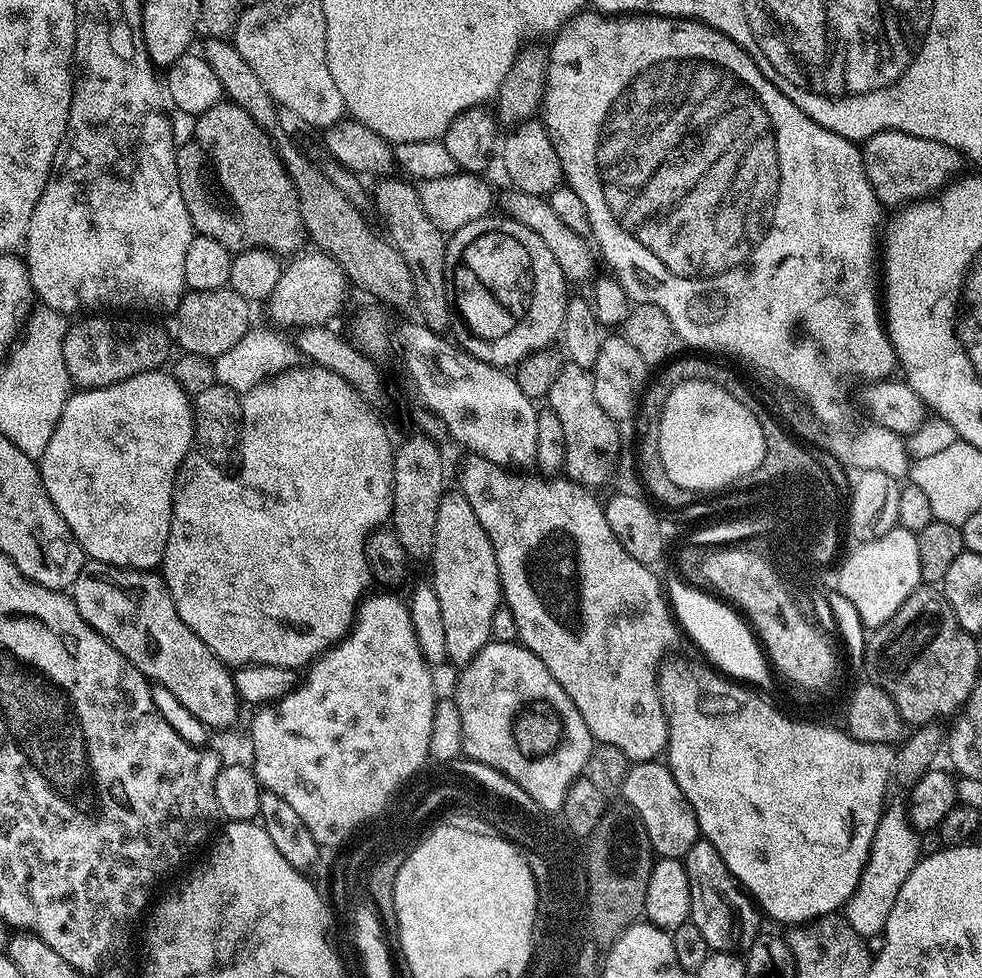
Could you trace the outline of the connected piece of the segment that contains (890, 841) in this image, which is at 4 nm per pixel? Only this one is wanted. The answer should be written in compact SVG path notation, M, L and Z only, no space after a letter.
M889 803L880 815L878 830L874 830L874 842L870 846L862 878L858 878L854 894L850 894L848 903L842 909L843 919L847 920L860 937L879 937L883 933L886 918L890 918L890 910L894 910L898 893L902 891L906 878L910 878L910 870L914 870L921 858L920 837L908 817L907 807L903 803Z

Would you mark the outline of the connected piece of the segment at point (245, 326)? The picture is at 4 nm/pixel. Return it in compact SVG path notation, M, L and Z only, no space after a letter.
M230 287L219 288L218 290L202 290L201 292L185 291L183 298L180 300L180 305L177 306L174 313L174 319L176 319L175 343L177 340L181 344L179 347L183 351L190 354L198 354L199 356L215 358L226 354L226 350L230 350L230 346L235 346L241 340L242 334L246 334L253 323L252 312L248 308L251 308L249 301L242 299Z

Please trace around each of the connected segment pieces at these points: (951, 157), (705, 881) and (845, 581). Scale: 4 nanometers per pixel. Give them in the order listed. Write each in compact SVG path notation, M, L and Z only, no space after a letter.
M882 131L863 141L862 151L866 178L870 178L881 204L889 209L935 197L961 175L962 157L955 148L914 134Z
M696 840L684 856L683 862L686 874L690 878L690 923L702 930L712 952L743 953L756 941L762 928L762 916L757 905L737 884L726 862L722 862L722 854L718 854L718 850L714 850L708 840Z
M897 526L882 534L882 538L874 538L865 544L857 543L855 547L835 573L838 578L835 591L858 610L865 629L875 630L894 618L906 598L921 587L916 533Z

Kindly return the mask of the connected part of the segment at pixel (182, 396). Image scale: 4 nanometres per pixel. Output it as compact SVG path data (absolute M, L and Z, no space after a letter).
M157 370L134 374L117 384L111 384L105 388L85 388L71 393L66 406L60 415L60 421L56 423L54 434L50 438L50 446L39 458L40 481L46 486L46 494L54 502L58 514L70 526L74 538L82 546L85 557L88 560L97 560L103 564L109 564L115 568L136 568L140 572L151 572L159 569L164 563L166 554L166 542L170 538L170 522L172 521L172 495L176 485L176 471L182 466L182 462L194 448L193 435L193 401L187 392L178 386L171 371Z

